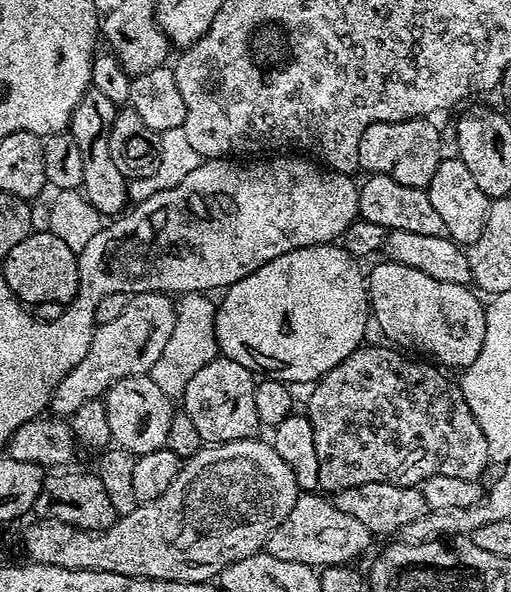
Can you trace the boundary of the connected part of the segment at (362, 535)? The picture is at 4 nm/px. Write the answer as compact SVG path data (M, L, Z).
M301 494L296 497L294 510L290 510L270 534L266 550L274 558L282 558L282 562L302 562L323 570L329 566L347 565L355 556L362 555L373 540L372 533L362 526L362 522L350 518L350 514L342 514L327 495Z

